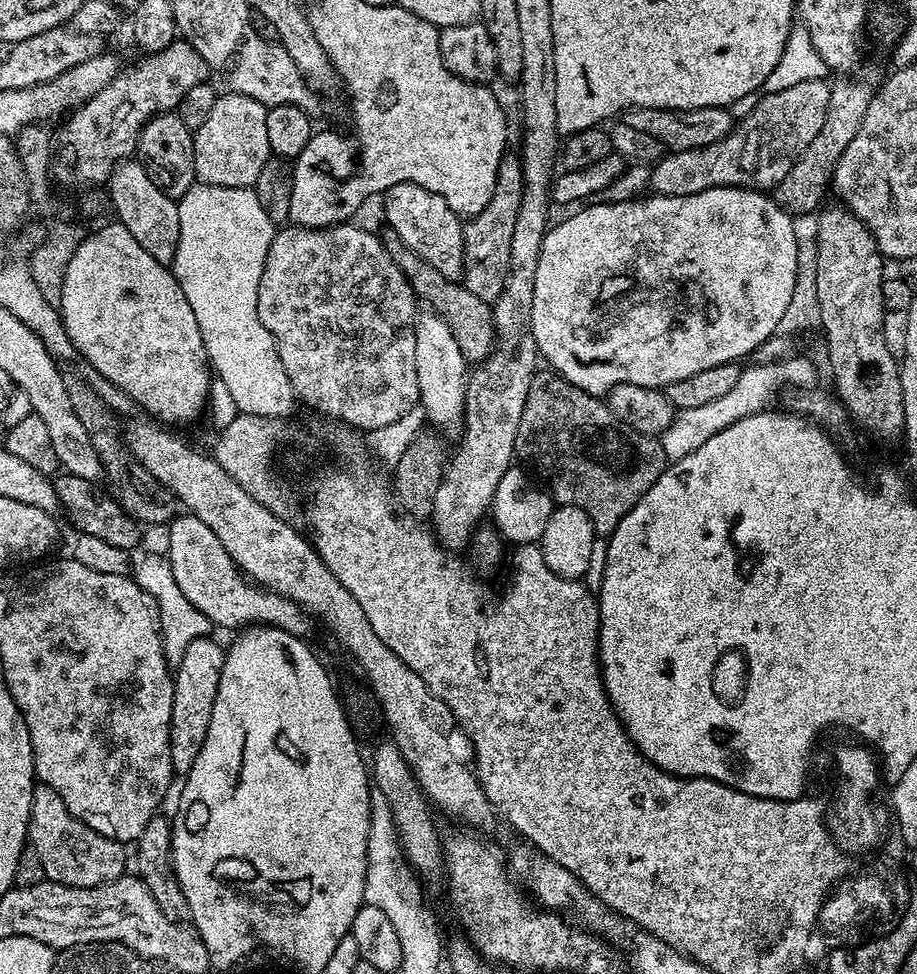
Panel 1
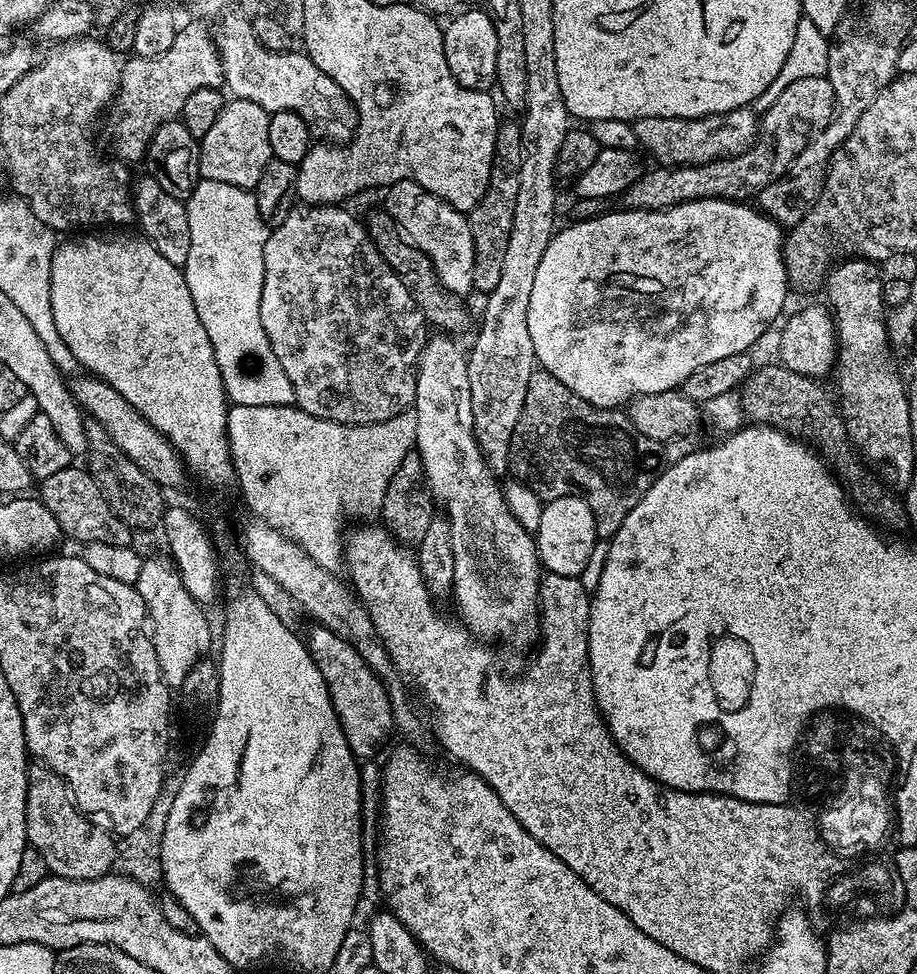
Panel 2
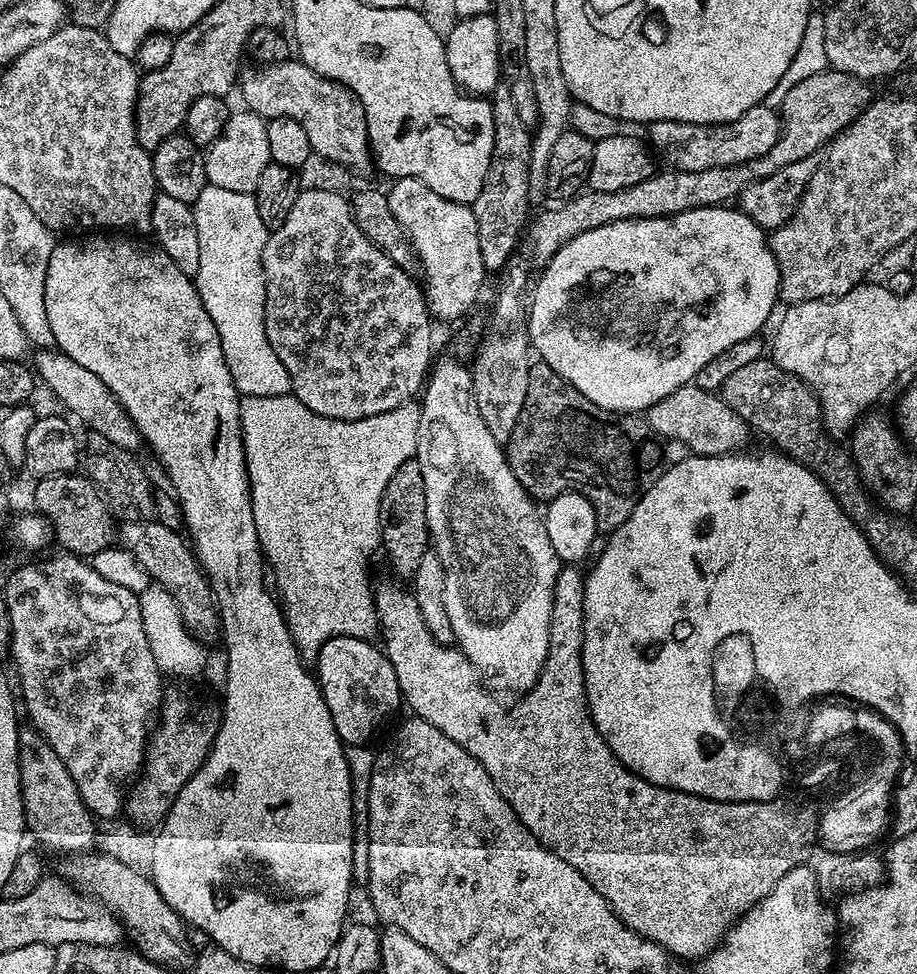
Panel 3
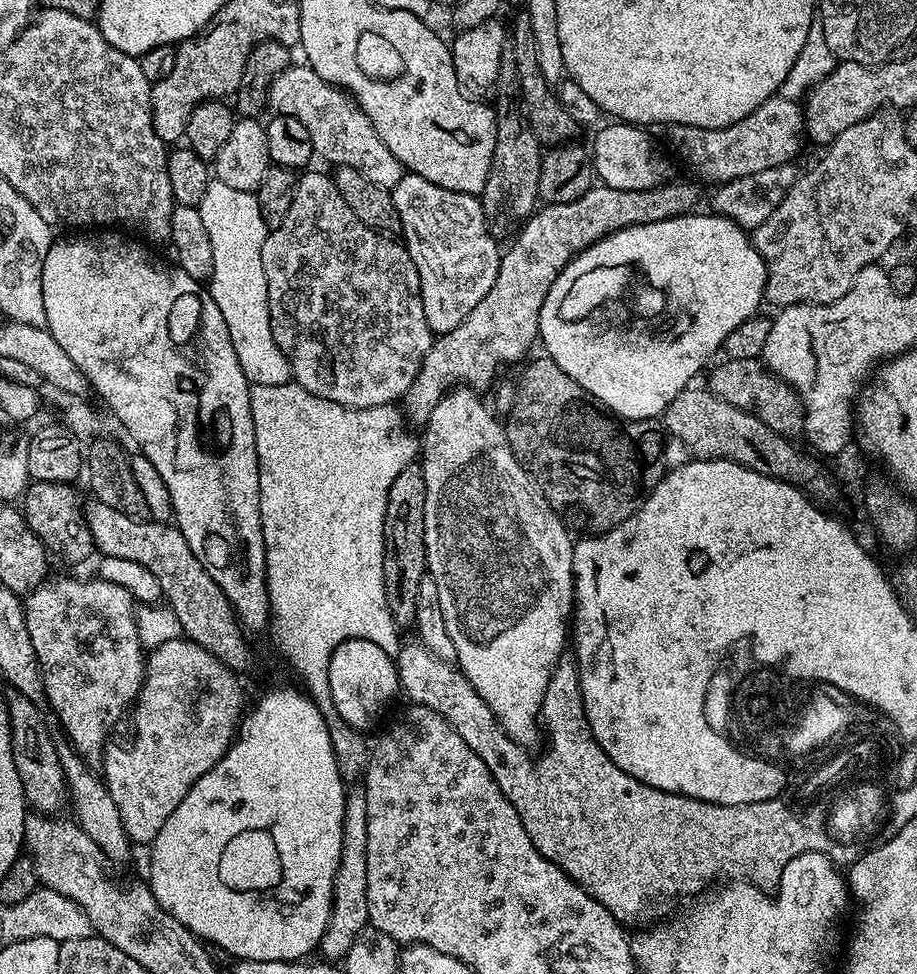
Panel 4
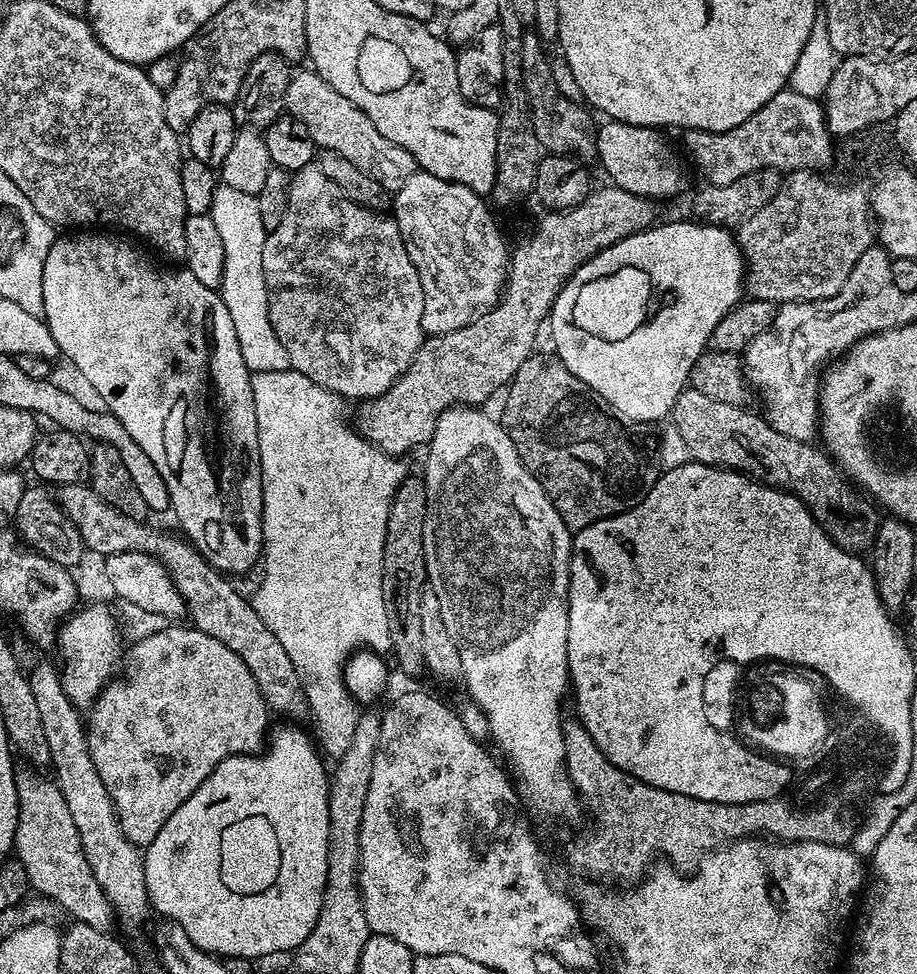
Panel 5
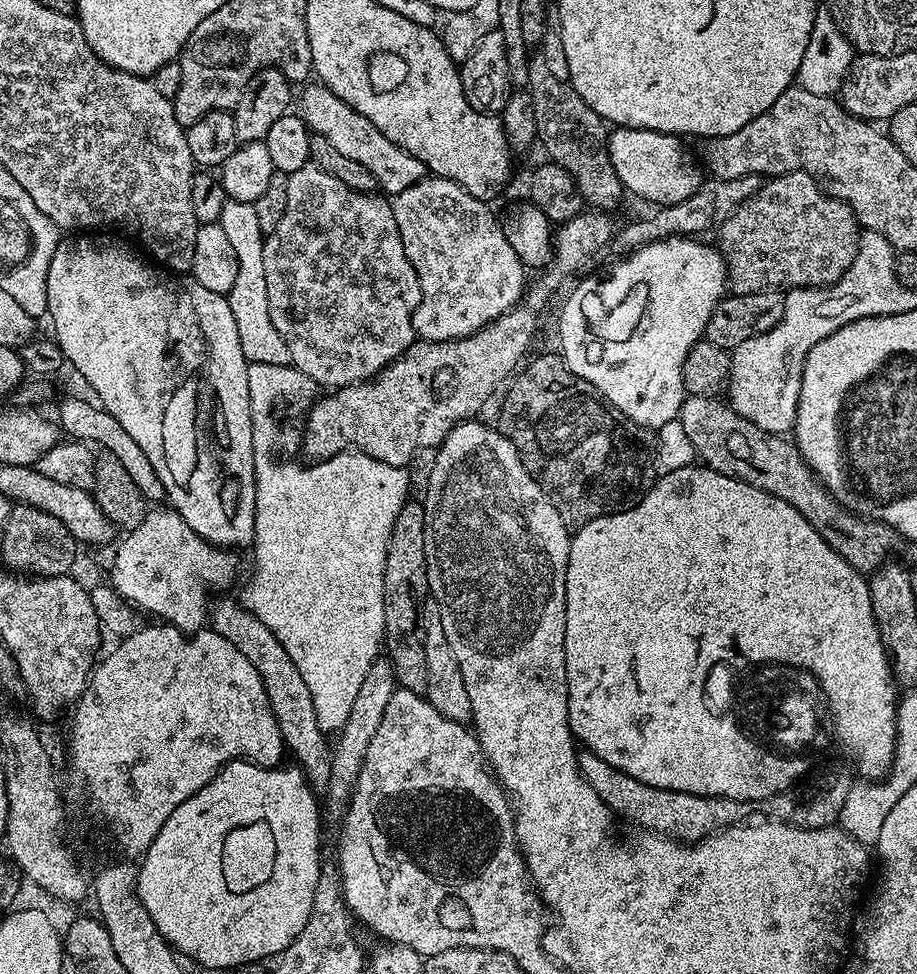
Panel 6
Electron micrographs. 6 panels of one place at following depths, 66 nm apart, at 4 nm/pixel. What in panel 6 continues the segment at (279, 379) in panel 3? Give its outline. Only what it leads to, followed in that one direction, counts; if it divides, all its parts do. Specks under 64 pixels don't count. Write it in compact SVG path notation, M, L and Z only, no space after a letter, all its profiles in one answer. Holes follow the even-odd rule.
M228 200L218 221L238 258L238 278L226 294L230 314L234 314L234 326L238 326L238 342L242 342L242 354L249 364L266 362L270 366L291 365L290 350L286 338L278 334L274 322L270 322L270 298L266 298L266 270L264 269L264 241L266 234L258 226L255 204Z

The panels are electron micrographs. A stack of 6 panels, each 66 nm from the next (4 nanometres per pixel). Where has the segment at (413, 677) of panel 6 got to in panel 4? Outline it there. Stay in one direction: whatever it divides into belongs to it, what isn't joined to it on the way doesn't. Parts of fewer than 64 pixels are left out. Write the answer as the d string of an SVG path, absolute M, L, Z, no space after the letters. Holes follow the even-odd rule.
M413 462L394 478L386 502L384 519L384 585L386 602L397 625L416 623L416 599L418 582L426 575L426 542L424 541L424 503L426 502L426 478L423 467Z

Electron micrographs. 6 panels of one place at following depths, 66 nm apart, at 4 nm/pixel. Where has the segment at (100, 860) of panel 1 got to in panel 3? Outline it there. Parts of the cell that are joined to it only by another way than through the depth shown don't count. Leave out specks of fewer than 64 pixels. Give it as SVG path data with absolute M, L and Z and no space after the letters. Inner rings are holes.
M21 727L18 738L18 766L20 767L20 789L22 790L22 806L24 807L24 822L27 831L31 835L33 832L37 842L45 844L48 848L69 848L72 854L91 853L98 844L97 821L82 802L74 778L70 778L70 770L66 770L62 758L58 758L58 754L54 754L54 750L37 728Z

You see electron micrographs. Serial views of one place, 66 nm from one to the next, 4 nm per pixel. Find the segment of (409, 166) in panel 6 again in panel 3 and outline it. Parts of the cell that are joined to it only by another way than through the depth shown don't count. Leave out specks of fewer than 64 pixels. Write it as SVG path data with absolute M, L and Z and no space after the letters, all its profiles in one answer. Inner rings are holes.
M296 58L281 60L279 64L252 67L256 68L245 67L238 76L238 92L240 88L248 103L245 104L247 111L256 112L267 121L283 116L294 118L294 122L299 122L310 137L313 153L332 164L341 164L356 172L373 167L374 156L368 143L366 114L362 110L362 102L349 88L336 80L319 76Z

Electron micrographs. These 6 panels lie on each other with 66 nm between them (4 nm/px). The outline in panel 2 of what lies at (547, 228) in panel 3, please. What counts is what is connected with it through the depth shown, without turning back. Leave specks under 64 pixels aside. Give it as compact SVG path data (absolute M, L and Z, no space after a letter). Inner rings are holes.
M817 74L814 78L798 78L774 98L774 102L767 105L765 116L761 115L758 120L759 132L755 142L745 152L737 156L727 156L721 160L706 162L705 164L681 164L679 166L652 166L645 171L622 193L624 208L641 208L642 210L662 210L673 208L682 202L694 202L695 200L738 200L741 202L751 201L770 182L782 178L786 170L806 150L806 146L817 136L823 128L832 120L832 114L836 106L836 91L830 86L827 75Z

